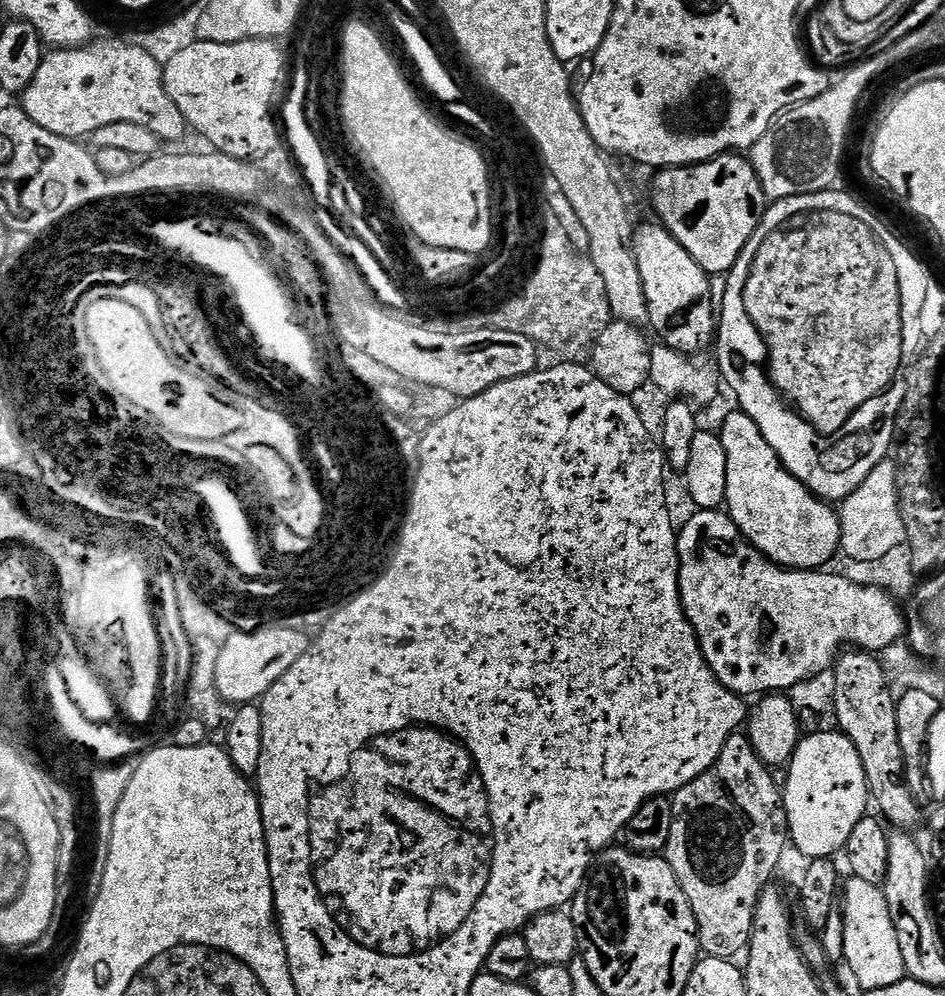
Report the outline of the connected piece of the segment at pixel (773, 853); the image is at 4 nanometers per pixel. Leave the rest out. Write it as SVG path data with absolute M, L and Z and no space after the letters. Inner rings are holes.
M737 734L728 739L726 746L722 746L722 754L718 754L714 766L710 766L710 770L706 770L706 774L694 778L694 782L682 786L671 797L672 809L674 810L674 827L670 829L670 842L666 849L666 859L669 866L674 870L676 877L680 880L682 890L694 910L696 929L700 931L700 951L704 956L732 960L736 958L739 952L741 955L747 949L752 942L754 914L760 901L760 895L764 893L765 888L773 883L772 875L775 874L776 867L779 866L780 859L784 856L784 851L789 851L790 837L788 834L788 819L784 809L784 798L782 789L774 784L772 771L773 769L765 764L754 750L754 746L749 742L747 735Z

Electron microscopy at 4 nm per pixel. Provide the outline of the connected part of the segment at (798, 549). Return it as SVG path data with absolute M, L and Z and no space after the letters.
M733 410L718 428L722 446L726 446L726 511L738 530L763 556L774 564L793 570L820 570L835 558L840 546L840 513L829 501L815 496L803 482L788 473L780 455L762 438L762 430L745 412Z

